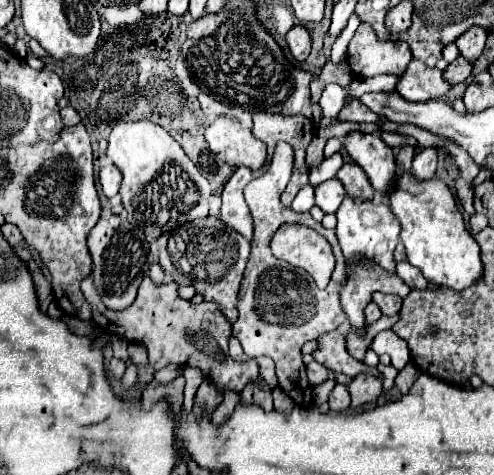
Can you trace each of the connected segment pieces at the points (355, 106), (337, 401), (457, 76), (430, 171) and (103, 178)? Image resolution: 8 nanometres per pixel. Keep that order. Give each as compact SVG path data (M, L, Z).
M354 99L350 105L346 105L340 113L338 113L338 121L354 121L354 123L376 123L378 125L378 117L376 113L372 113L366 105L362 105L358 99Z
M336 385L334 389L332 389L332 393L330 393L330 399L328 399L328 403L330 403L330 411L346 411L348 407L350 407L350 395L348 395L348 389L346 389L346 385Z
M458 57L454 63L450 63L446 69L444 69L444 79L450 83L450 85L458 85L462 81L466 81L468 77L472 75L472 65L468 61L464 61L464 57Z
M422 149L412 163L412 175L416 179L432 179L436 173L436 163L438 163L438 149Z
M114 165L102 167L100 169L100 185L102 185L102 193L110 199L118 193L120 189L120 171Z

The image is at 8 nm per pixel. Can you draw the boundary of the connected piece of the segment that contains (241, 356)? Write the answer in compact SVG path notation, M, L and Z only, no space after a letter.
M231 336L229 340L229 354L236 361L247 361L249 359L240 342L234 336Z

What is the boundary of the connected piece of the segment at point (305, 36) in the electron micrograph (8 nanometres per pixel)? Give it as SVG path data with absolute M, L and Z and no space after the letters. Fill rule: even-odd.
M296 25L288 31L286 43L296 61L300 61L300 63L306 61L306 57L310 53L310 33L302 25Z

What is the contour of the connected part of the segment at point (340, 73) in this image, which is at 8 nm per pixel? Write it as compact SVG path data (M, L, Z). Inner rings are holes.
M342 59L340 63L332 63L332 61L326 61L326 65L322 67L322 73L310 83L310 89L312 89L312 101L318 101L324 87L329 83L336 83L341 87L344 87L354 79L346 59Z

